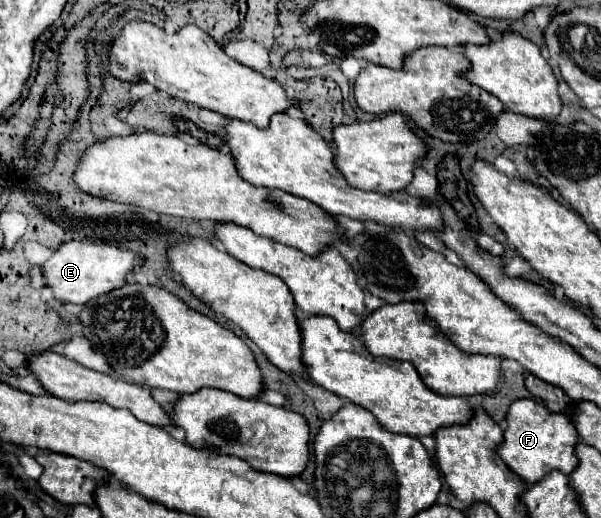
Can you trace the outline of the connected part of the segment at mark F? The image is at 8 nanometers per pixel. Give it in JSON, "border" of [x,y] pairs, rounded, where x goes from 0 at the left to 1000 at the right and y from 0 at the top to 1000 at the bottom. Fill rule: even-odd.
{"border":[[[864,770],[847,786],[844,828],[837,832],[837,851],[827,863],[827,878],[874,932],[887,936],[923,905],[940,917],[953,913],[960,902],[960,882],[953,871],[960,851],[960,832],[943,801],[917,797],[910,786],[890,778],[887,770]]]}

